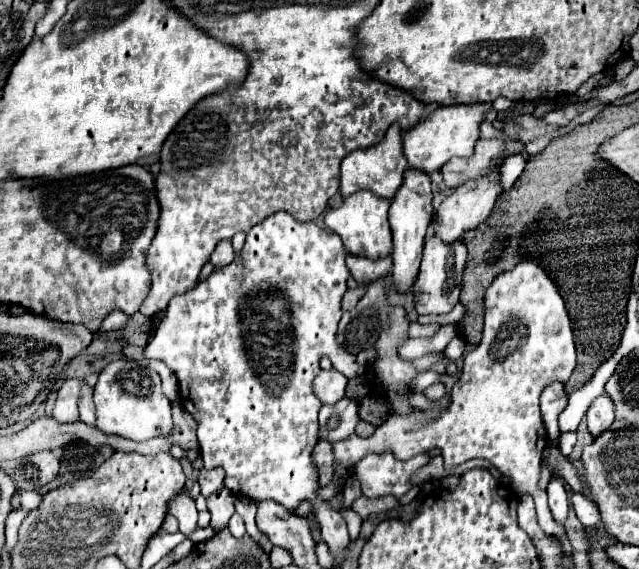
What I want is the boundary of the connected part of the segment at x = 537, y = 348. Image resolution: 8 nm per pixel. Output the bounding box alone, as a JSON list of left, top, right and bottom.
[333,261,575,551]

